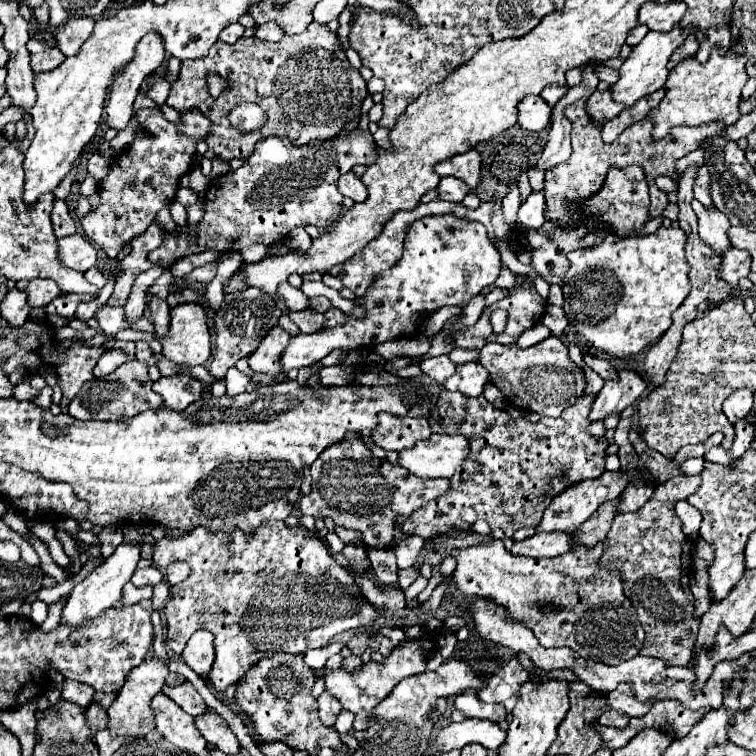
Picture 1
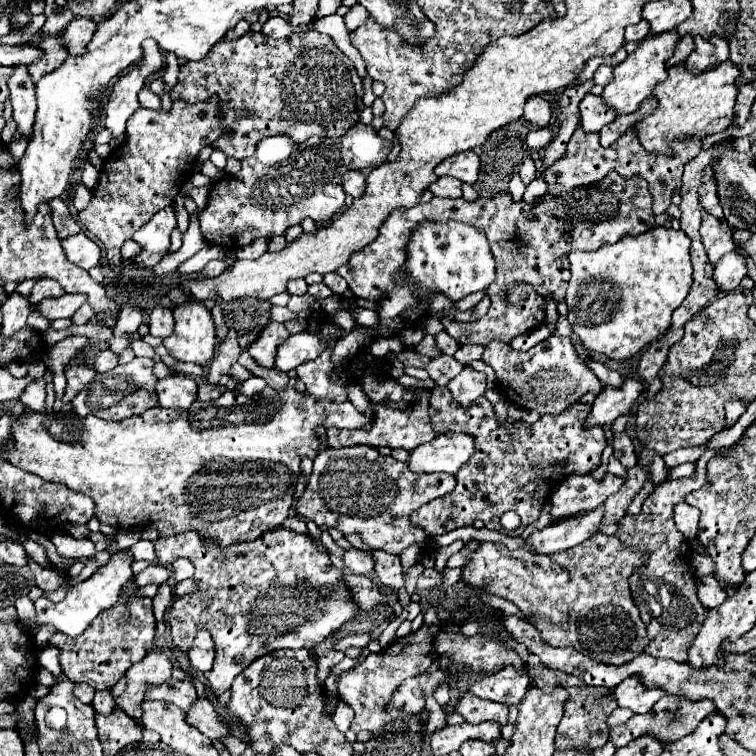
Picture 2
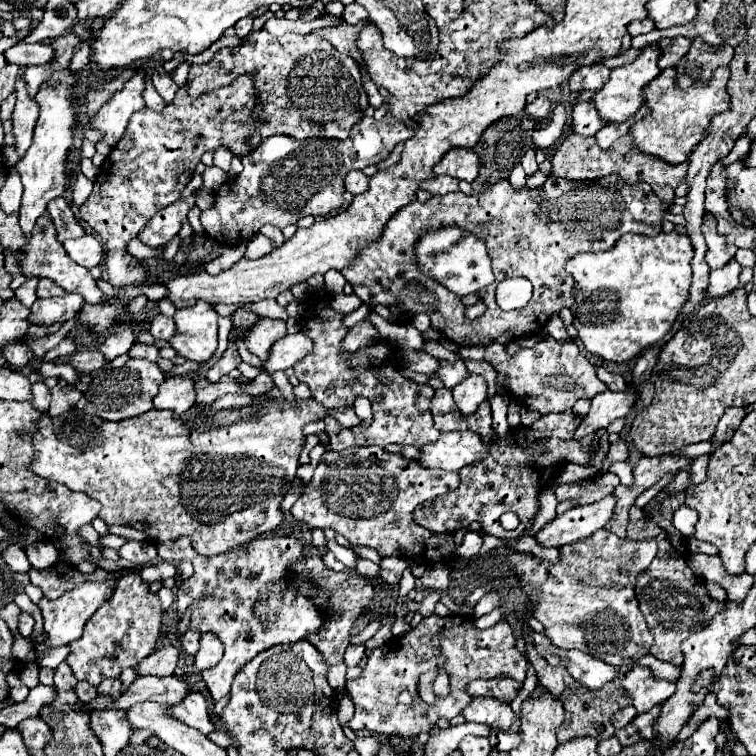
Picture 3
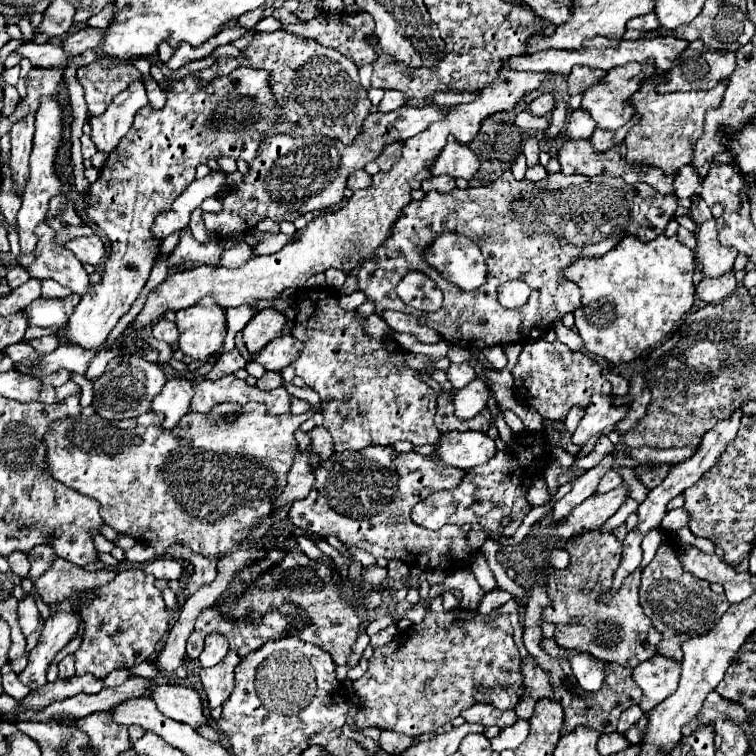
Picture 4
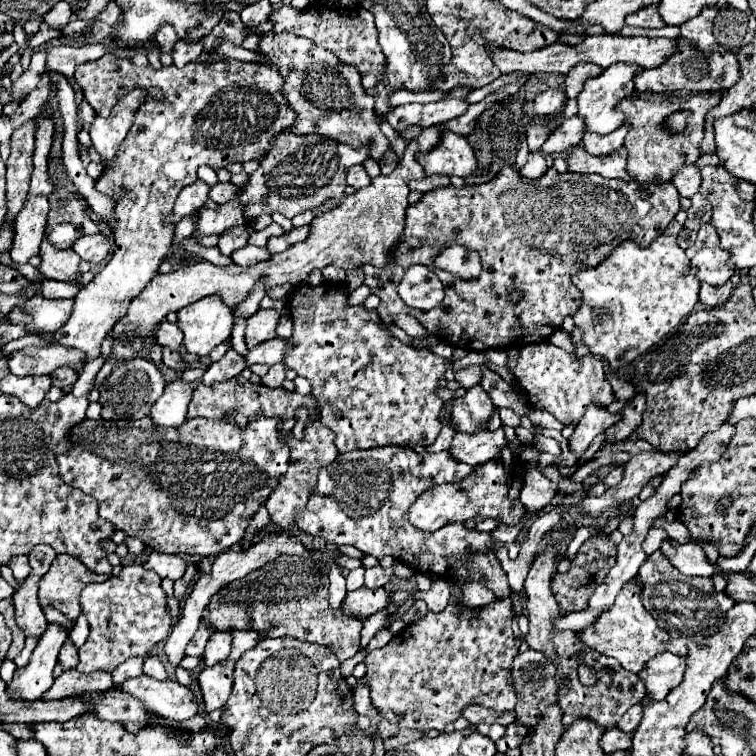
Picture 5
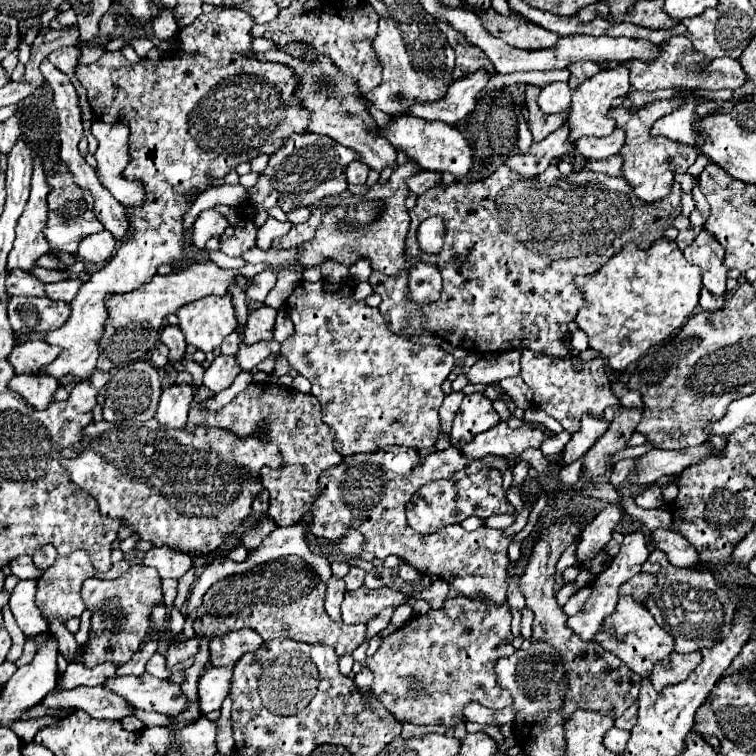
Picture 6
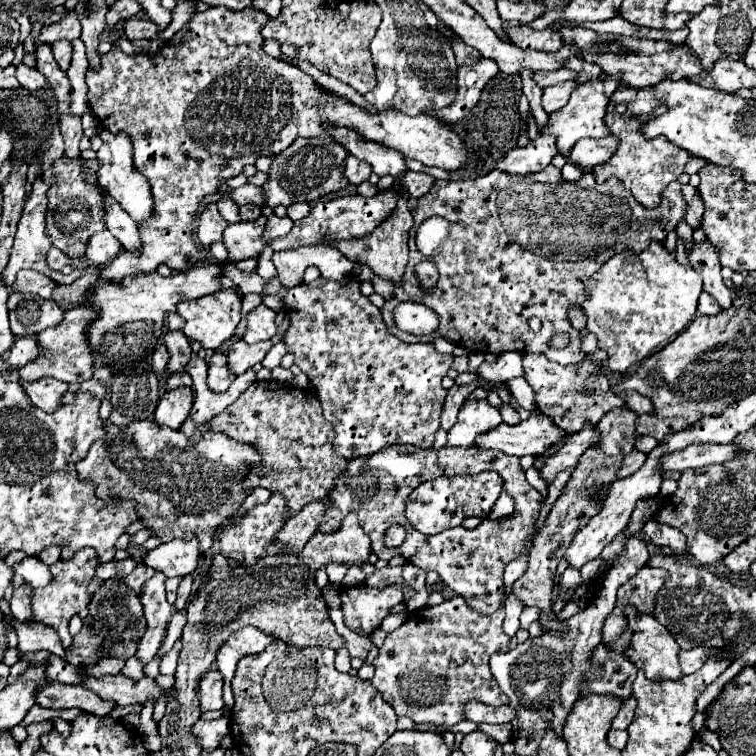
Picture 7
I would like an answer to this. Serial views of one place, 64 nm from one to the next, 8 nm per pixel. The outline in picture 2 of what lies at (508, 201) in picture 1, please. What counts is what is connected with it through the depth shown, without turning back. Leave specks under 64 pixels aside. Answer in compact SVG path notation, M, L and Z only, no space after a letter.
M514 174L512 176L512 180L510 180L510 196L512 196L512 200L514 202L520 202L522 200L522 194L524 194L524 184L522 184L522 180L520 180L520 176L518 174Z

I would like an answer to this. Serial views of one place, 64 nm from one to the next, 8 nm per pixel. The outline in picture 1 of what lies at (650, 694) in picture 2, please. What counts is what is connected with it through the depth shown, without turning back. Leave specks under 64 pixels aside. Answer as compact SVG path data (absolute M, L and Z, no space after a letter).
M620 684L620 688L606 694L604 710L614 710L618 714L626 714L632 718L632 716L644 716L648 708L652 708L652 702L646 702L646 704L638 702L628 690L628 684Z

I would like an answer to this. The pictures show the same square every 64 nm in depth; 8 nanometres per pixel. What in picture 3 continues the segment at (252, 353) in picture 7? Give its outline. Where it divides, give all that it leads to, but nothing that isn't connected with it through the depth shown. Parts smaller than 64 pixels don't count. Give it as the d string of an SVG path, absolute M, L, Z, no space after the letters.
M302 332L288 334L272 346L272 356L270 360L264 362L264 368L268 372L292 368L296 362L300 362L310 352L312 352L312 340L306 334Z

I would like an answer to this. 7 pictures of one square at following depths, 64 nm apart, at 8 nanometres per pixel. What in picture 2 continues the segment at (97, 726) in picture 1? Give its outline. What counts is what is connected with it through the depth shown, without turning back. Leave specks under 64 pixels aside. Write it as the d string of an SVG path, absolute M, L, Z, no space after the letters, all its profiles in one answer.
M96 692L94 700L92 700L92 708L96 714L102 714L102 716L108 716L112 712L112 694L110 692Z

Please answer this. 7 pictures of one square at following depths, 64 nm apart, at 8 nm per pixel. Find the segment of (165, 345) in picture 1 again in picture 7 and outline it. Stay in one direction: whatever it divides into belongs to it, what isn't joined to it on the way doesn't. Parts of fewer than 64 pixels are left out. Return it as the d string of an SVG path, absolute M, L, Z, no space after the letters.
M220 290L196 300L186 300L178 304L178 314L184 318L184 334L190 342L200 342L206 350L218 350L236 330L242 318L242 300L236 290Z

